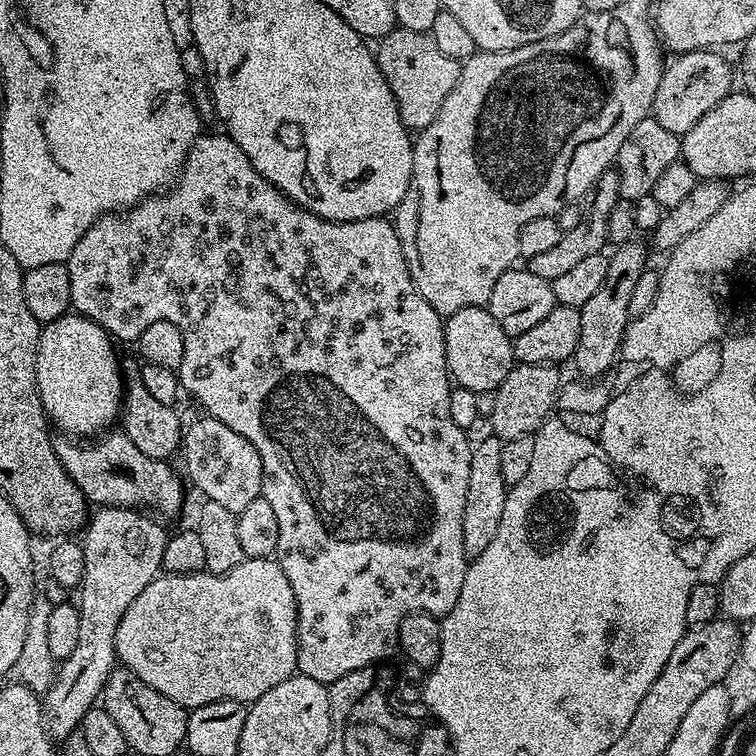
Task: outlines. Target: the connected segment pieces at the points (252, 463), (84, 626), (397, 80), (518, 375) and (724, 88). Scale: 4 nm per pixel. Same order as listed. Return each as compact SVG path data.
M204 414L201 420L184 428L182 441L183 471L188 471L187 479L201 492L204 500L219 502L222 507L239 514L254 502L264 490L264 471L262 458L242 434L230 430L226 422L218 422L218 418Z
M100 506L91 513L83 529L82 543L86 558L86 574L82 574L82 582L78 589L78 595L80 595L78 607L82 618L78 642L74 646L74 654L70 654L70 658L66 658L59 665L55 682L48 685L42 696L44 722L48 725L48 735L53 741L63 742L71 732L79 729L84 715L101 699L108 675L117 667L118 622L122 622L122 614L130 610L130 602L134 602L134 598L138 598L138 594L142 594L142 590L146 590L146 586L150 586L150 582L154 582L156 577L161 575L164 566L164 555L170 532L159 522L161 523L155 515L138 508Z
M399 26L379 37L377 44L380 45L375 45L374 55L378 70L382 70L382 78L386 78L386 86L390 86L394 94L402 122L409 130L430 126L430 122L434 122L434 114L442 110L446 94L450 94L458 82L461 61L446 58L446 54L434 46L429 33L406 30Z
M516 364L491 397L491 435L506 441L535 434L543 426L544 419L552 415L560 397L560 371L559 367L551 364Z
M701 50L699 52L682 52L675 57L676 60L667 65L662 74L662 82L658 82L658 91L654 93L651 119L658 122L658 126L670 130L670 134L683 137L702 118L702 114L710 114L722 98L726 98L734 88L734 68L720 57L721 53L716 50Z

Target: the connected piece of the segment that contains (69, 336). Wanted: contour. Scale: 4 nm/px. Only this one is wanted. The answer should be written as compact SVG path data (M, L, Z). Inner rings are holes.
M65 314L41 327L40 345L36 348L36 385L44 413L55 427L56 424L60 427L61 433L72 438L96 438L111 429L115 420L117 423L122 412L124 382L121 361L116 361L115 346L108 331L87 316Z

